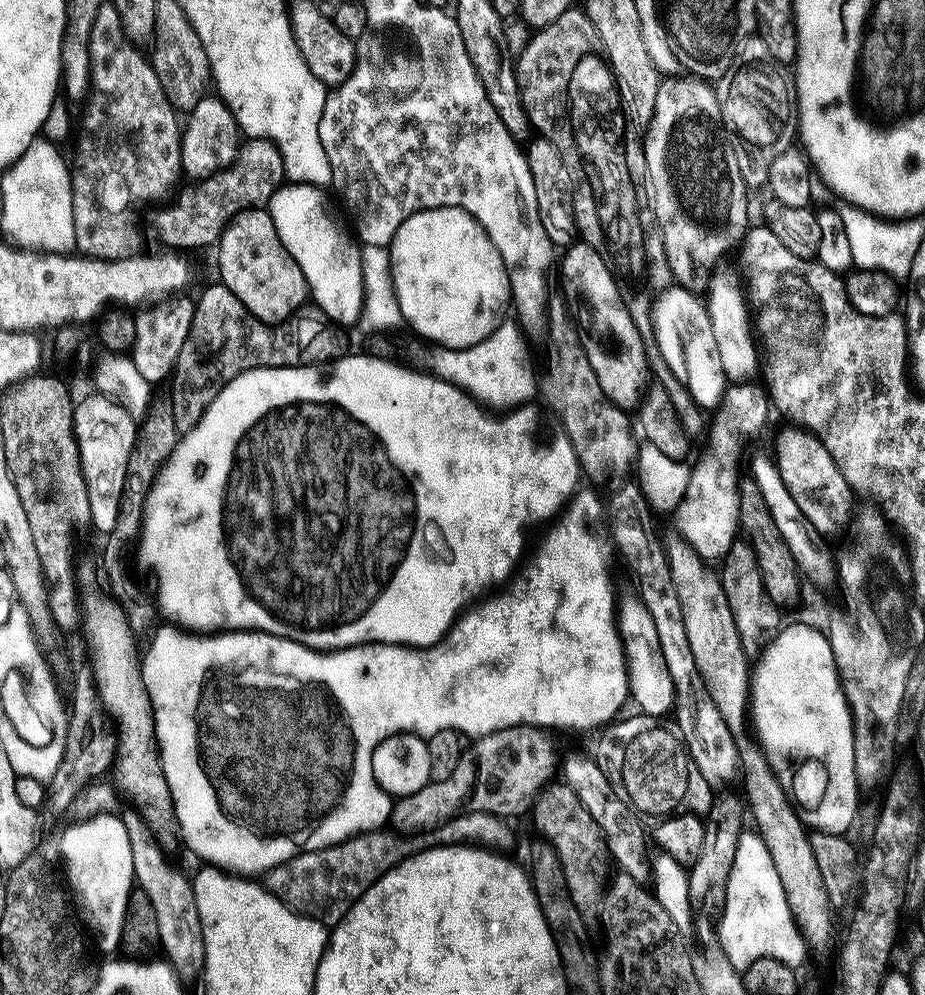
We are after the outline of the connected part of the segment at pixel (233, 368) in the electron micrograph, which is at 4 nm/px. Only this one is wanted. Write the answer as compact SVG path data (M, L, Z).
M213 282L200 297L195 297L194 318L192 319L192 332L188 341L182 346L182 354L178 354L178 362L173 368L170 377L172 384L172 400L170 407L174 414L174 426L177 433L185 434L191 431L202 418L205 410L218 398L218 394L234 378L246 370L255 368L301 368L307 364L327 364L341 355L340 332L341 329L329 320L324 311L315 306L305 306L284 321L283 324L270 325L254 318L238 298L226 285Z

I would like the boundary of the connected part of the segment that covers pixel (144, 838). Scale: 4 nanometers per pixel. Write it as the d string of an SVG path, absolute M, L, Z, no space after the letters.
M125 807L125 812L121 811L119 817L126 826L126 835L130 837L130 855L134 858L134 881L135 887L146 890L146 898L150 898L154 906L154 918L158 918L158 934L160 935L159 947L164 948L163 959L171 964L176 975L187 978L201 971L204 965L204 939L202 938L202 922L198 918L198 906L194 903L194 890L192 881L186 875L183 876L174 865L168 861L166 853L160 849L160 844L156 841L157 833L140 817L135 808Z

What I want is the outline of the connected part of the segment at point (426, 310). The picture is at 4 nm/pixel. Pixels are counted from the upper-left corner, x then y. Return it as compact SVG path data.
M466 210L415 212L398 226L390 255L400 315L417 336L441 348L469 348L490 338L509 315L512 291L502 254Z

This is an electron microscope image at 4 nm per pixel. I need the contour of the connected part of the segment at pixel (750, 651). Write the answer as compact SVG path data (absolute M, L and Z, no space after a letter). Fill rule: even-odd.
M737 542L732 545L732 549L722 558L724 569L719 569L718 575L722 582L722 590L726 590L726 602L730 602L730 614L734 614L734 626L738 626L738 638L744 647L744 653L750 658L759 657L764 647L778 635L782 627L780 615L781 609L766 594L762 574L758 570L756 555L746 542Z

